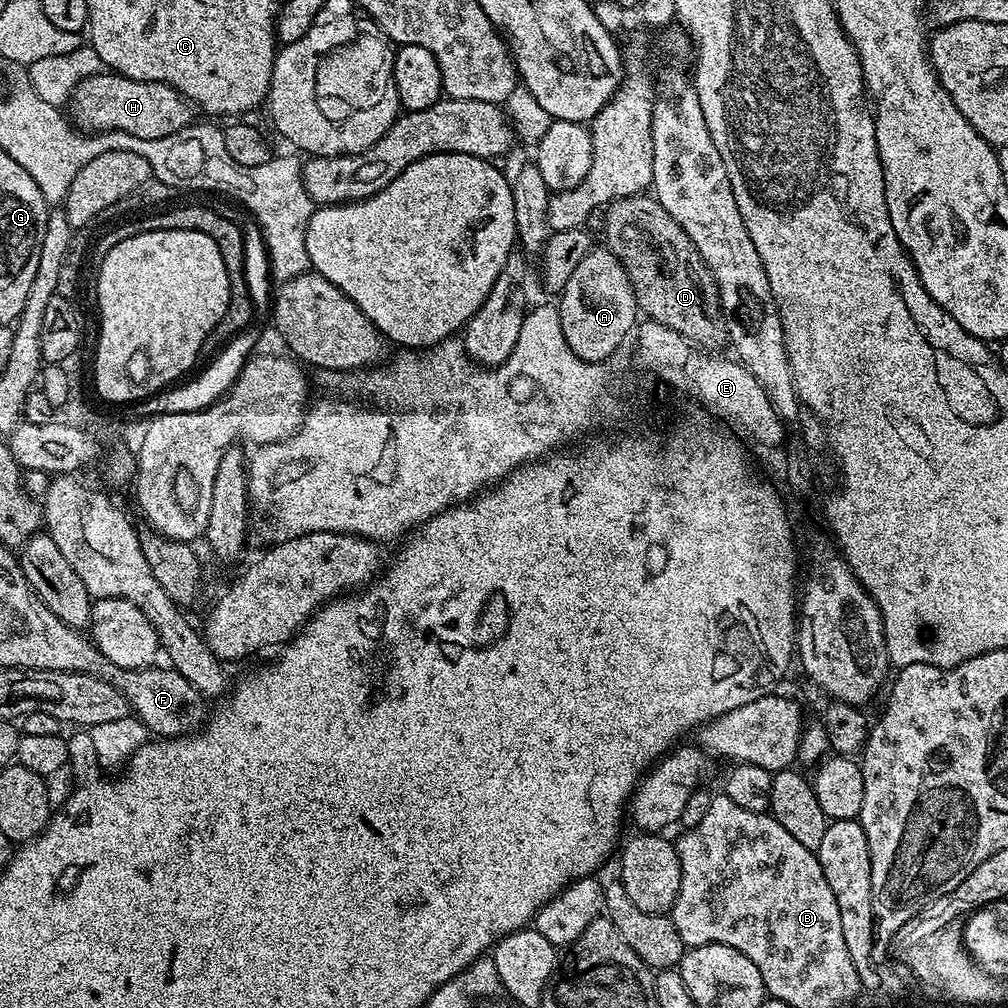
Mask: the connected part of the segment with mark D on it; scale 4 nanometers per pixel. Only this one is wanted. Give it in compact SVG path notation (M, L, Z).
M655 195L622 197L608 204L604 213L606 246L620 257L634 286L637 309L647 319L670 326L670 330L682 334L682 338L701 350L720 350L723 344L727 345L729 321L720 305L714 274L686 231L659 204Z

